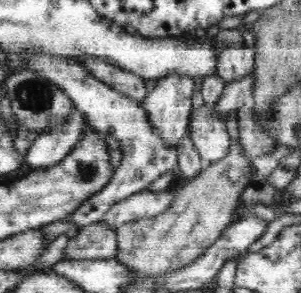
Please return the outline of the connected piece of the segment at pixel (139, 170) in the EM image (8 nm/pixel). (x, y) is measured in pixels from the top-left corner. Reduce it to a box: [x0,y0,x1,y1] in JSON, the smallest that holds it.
[22,52,178,228]

